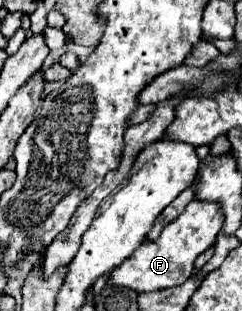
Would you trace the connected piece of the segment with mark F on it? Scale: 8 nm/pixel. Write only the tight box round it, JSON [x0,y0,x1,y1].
[108,201,224,293]

